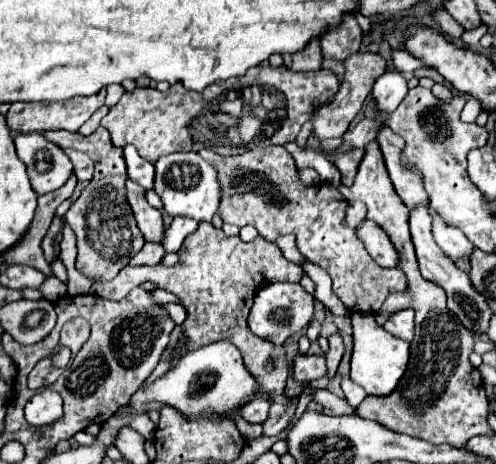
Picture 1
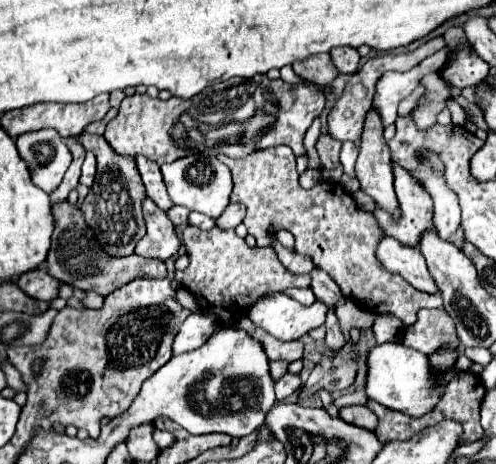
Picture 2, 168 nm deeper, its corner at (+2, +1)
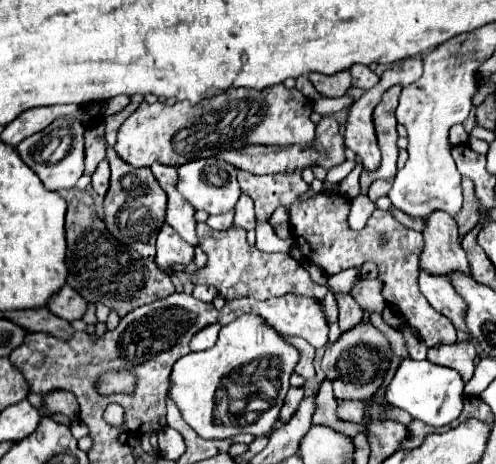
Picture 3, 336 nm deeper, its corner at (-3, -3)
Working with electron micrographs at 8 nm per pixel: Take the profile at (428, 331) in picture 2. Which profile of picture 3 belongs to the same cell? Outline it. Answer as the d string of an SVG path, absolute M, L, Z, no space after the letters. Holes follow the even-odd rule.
M456 342L454 346L438 346L436 350L428 350L428 360L440 366L456 368L464 382L468 382L474 374L474 358L476 350L472 342Z

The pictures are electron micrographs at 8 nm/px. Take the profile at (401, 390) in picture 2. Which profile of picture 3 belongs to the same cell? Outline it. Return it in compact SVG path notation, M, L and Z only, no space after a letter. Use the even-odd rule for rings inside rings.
M406 358L400 362L392 382L386 388L386 400L392 406L410 412L416 420L422 420L430 426L446 426L454 422L464 408L464 382L460 374L452 368L436 366L428 360L418 362Z

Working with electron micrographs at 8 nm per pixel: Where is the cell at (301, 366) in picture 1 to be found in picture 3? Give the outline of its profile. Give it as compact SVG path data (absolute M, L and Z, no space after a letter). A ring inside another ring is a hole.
M290 388L288 396L284 400L284 406L280 410L278 420L280 422L288 422L288 418L292 418L292 414L296 412L296 408L298 408L298 404L300 404L302 398L304 398L304 388Z

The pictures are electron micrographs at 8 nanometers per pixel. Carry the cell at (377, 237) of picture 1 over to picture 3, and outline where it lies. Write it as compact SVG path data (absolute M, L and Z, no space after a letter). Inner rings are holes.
M422 270L420 272L420 290L428 298L432 308L436 312L444 314L456 326L456 330L470 334L470 330L464 322L464 314L468 310L468 304L456 294L452 280L448 276L432 276Z

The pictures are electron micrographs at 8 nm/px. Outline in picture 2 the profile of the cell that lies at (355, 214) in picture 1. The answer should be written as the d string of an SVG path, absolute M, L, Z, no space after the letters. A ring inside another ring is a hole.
M393 162L393 174L395 180L407 180L407 186L395 186L399 208L401 208L401 220L393 224L389 214L383 210L373 210L373 216L377 224L381 224L385 234L399 238L399 242L405 242L407 246L415 246L423 230L433 228L431 222L433 202L429 192L421 186L421 182L415 180L415 176L407 168Z

